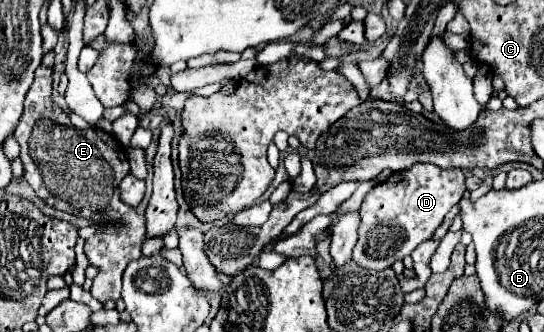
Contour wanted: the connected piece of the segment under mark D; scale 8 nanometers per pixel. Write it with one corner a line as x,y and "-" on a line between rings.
417,163
407,171
393,173
387,181
377,183
363,199
359,209
359,239
353,247
353,261
363,269
383,271
391,267
395,261
403,261
403,257
411,255
423,241
431,239
435,229
443,223
445,215
451,211
453,205
461,201
465,193
465,175
461,169
441,169
433,163

